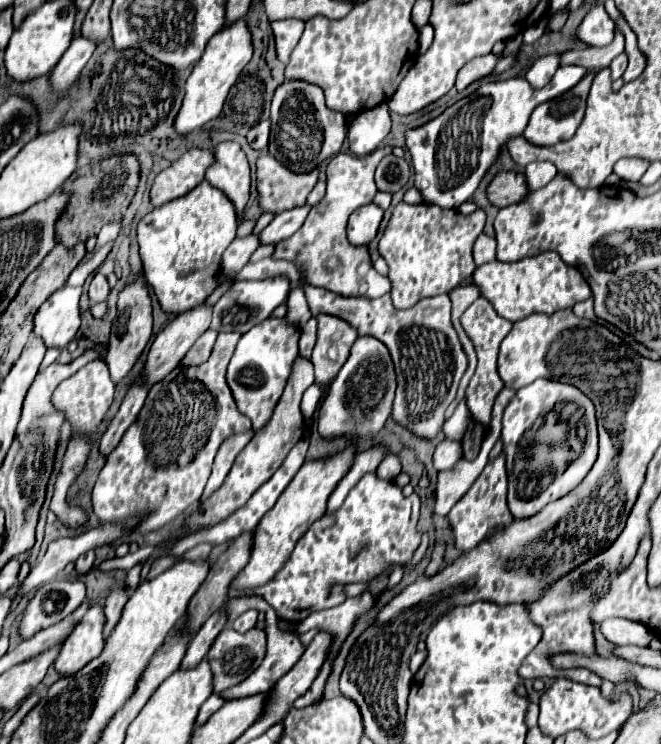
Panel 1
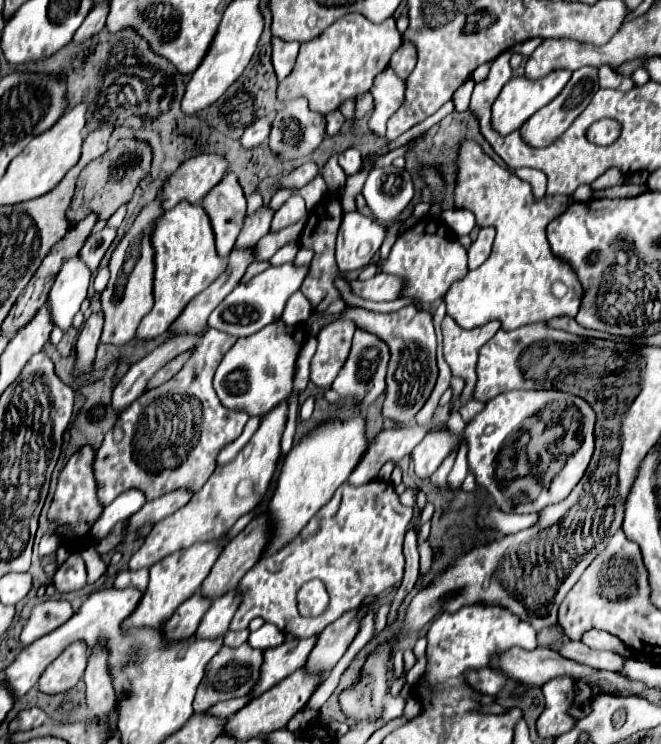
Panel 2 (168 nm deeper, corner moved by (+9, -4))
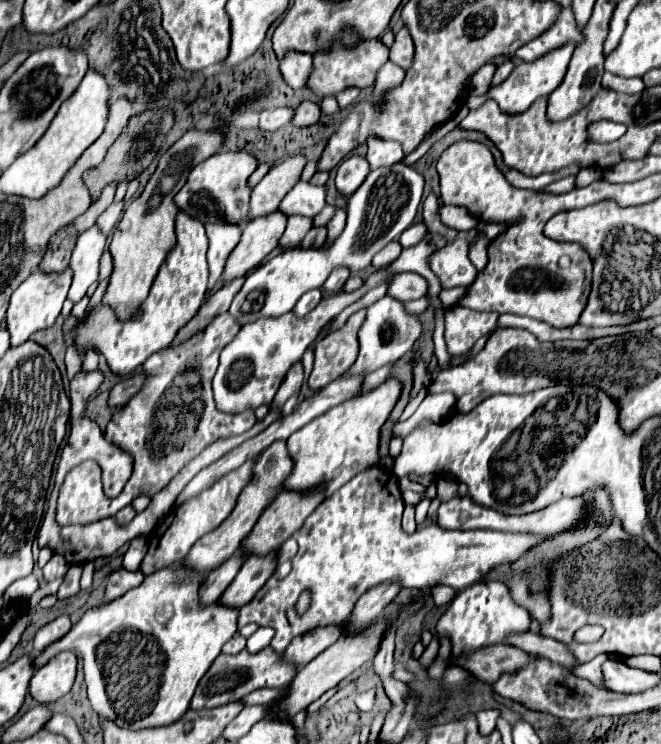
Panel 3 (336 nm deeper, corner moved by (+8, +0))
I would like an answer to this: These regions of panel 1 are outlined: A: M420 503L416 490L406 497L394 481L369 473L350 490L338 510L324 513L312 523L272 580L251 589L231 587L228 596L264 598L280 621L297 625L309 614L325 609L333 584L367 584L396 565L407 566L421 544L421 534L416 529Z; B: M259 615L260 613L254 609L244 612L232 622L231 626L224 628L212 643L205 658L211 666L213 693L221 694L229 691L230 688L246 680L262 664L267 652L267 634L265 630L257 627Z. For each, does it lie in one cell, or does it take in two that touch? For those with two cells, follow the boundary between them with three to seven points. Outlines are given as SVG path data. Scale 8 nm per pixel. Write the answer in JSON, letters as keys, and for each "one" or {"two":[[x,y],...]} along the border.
{"A":"one","B":{"two":[[229,626],[240,633],[254,626],[256,627]]}}

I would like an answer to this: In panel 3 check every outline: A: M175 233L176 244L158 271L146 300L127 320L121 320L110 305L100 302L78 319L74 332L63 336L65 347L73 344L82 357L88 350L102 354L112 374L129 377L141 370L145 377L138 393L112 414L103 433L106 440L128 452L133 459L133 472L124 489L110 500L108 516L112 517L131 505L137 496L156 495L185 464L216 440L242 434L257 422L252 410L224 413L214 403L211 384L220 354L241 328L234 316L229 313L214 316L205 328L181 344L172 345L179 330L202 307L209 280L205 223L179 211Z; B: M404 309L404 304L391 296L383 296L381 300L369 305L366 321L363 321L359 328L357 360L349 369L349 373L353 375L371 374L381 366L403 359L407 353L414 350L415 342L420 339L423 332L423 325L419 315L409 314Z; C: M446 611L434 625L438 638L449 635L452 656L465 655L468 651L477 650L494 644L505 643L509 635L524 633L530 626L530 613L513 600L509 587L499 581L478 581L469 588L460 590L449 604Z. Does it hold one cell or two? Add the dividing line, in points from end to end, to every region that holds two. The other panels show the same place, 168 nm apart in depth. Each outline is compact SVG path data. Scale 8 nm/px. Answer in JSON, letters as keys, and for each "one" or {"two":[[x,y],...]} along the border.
{"A":{"two":[[171,345],[150,355],[140,365],[140,369]]},"B":"one","C":"one"}

